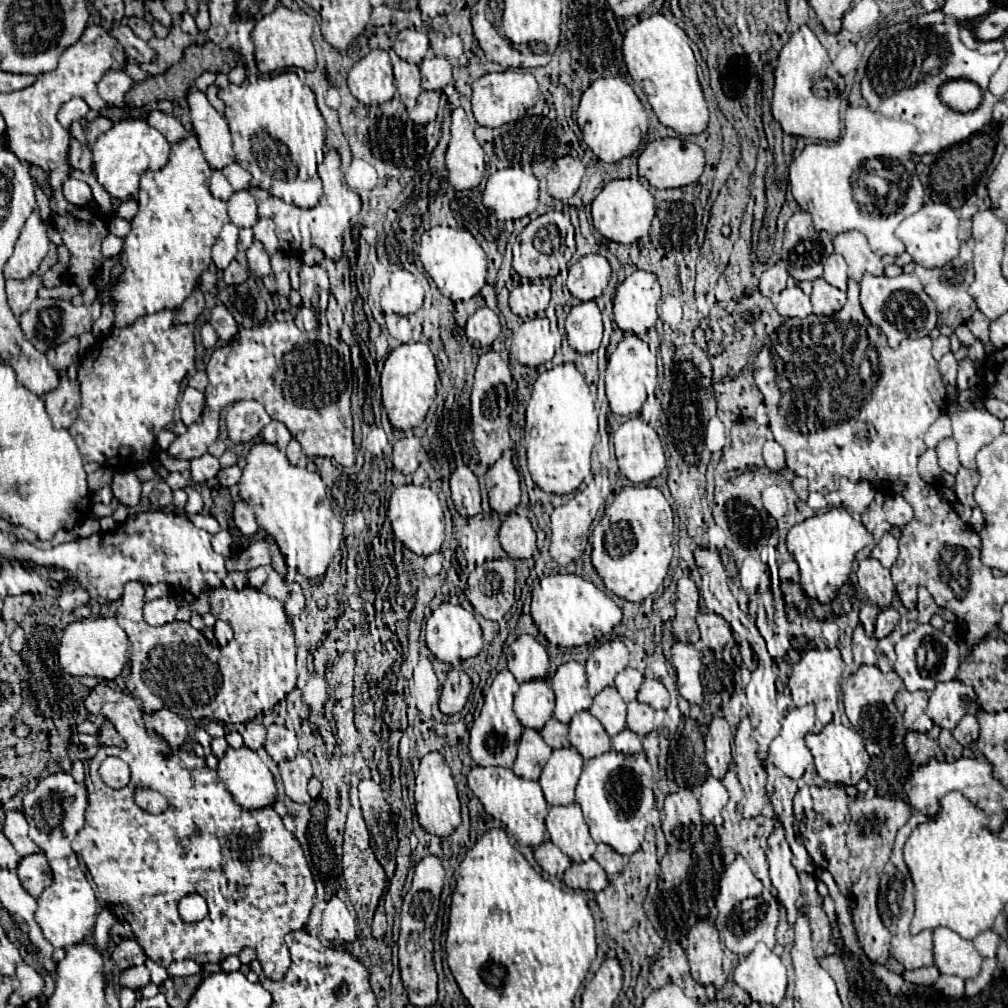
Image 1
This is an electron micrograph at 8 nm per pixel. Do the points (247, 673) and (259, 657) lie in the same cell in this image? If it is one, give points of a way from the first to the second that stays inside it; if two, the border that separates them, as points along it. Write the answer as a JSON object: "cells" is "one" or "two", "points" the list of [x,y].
{"cells":"one","points":[[263,672]]}

